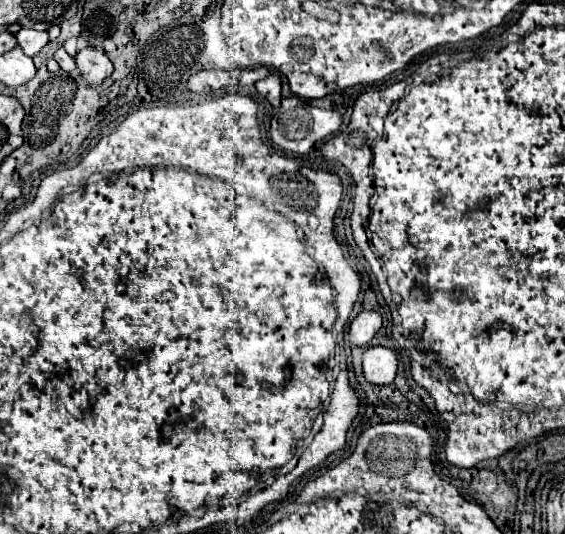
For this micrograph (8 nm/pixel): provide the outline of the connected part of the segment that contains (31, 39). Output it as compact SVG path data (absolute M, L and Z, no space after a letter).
M20 29L16 33L18 45L28 57L34 57L42 51L42 47L48 43L48 31L36 31L36 29Z

